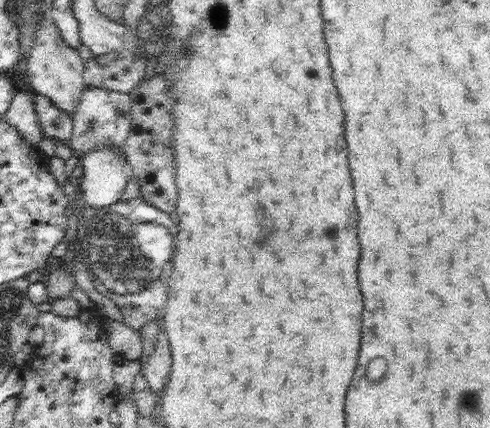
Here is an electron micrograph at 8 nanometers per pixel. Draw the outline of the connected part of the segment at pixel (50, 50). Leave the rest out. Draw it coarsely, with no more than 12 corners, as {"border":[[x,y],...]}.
{"border":[[39,21],[26,75],[33,95],[72,115],[87,88],[80,53]]}

